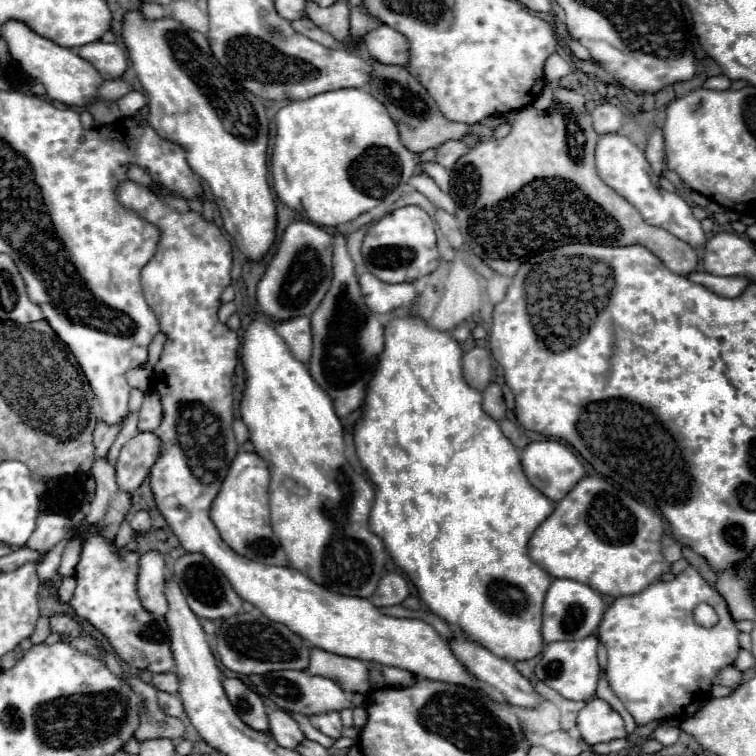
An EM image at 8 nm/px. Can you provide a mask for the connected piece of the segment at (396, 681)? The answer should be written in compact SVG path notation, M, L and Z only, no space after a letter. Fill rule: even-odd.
M382 667L382 675L388 687L410 687L414 683L414 675L398 667Z

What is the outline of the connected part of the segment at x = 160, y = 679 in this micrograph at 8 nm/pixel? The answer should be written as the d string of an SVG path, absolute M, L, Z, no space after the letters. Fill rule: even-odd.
M160 673L152 677L152 685L158 691L166 691L166 693L178 693L178 679L174 673Z

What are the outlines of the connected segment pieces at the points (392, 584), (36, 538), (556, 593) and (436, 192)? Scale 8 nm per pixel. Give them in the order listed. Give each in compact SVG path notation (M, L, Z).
M388 573L380 579L376 593L370 597L370 601L376 607L388 607L388 605L400 605L408 597L408 583L398 573Z
M40 513L38 527L32 533L32 537L28 539L28 547L38 549L40 553L48 553L64 537L68 523L70 523L70 519L64 515Z
M554 579L544 599L542 637L546 643L582 639L590 633L596 633L602 615L604 615L604 601L598 591L572 579Z
M424 171L414 173L412 179L408 181L408 185L410 185L412 189L424 193L434 205L440 205L442 209L446 209L448 213L454 215L454 211L456 211L456 203L452 203L452 197L450 197L448 193L442 193L442 191L438 189L438 185L434 183L434 179L428 177Z

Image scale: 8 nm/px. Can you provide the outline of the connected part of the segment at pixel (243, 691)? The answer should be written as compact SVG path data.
M224 679L224 689L242 721L254 731L268 733L268 715L260 695L256 695L240 679Z

